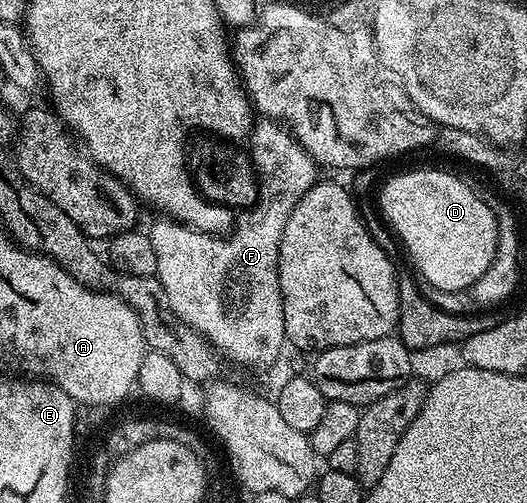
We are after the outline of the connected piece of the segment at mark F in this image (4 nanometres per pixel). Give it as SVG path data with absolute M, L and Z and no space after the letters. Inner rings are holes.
M266 117L254 124L249 136L256 146L253 151L255 164L265 173L263 186L263 204L249 218L243 218L236 232L226 238L215 240L213 237L200 237L189 233L189 229L174 226L166 217L156 218L156 223L149 228L149 236L157 257L156 276L163 286L163 298L166 306L183 323L203 334L212 347L222 351L239 365L267 369L279 356L284 354L285 317L283 316L283 298L279 288L279 246L285 221L297 205L297 201L320 178L320 168L303 146L295 140L294 134L284 124Z

